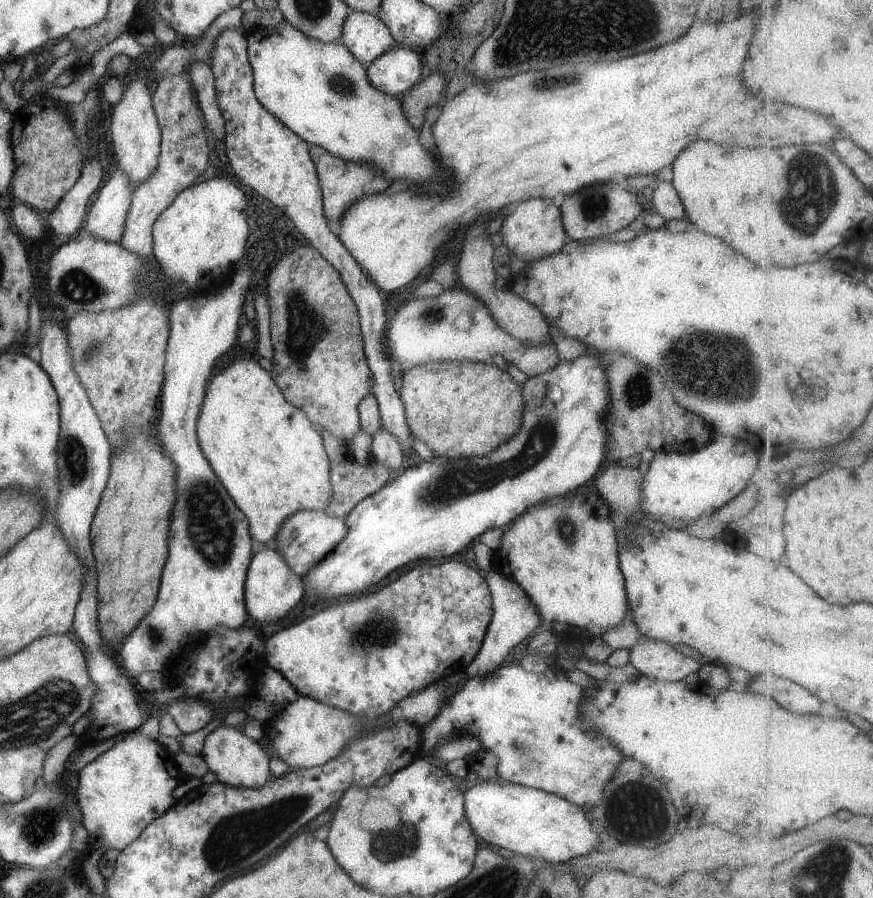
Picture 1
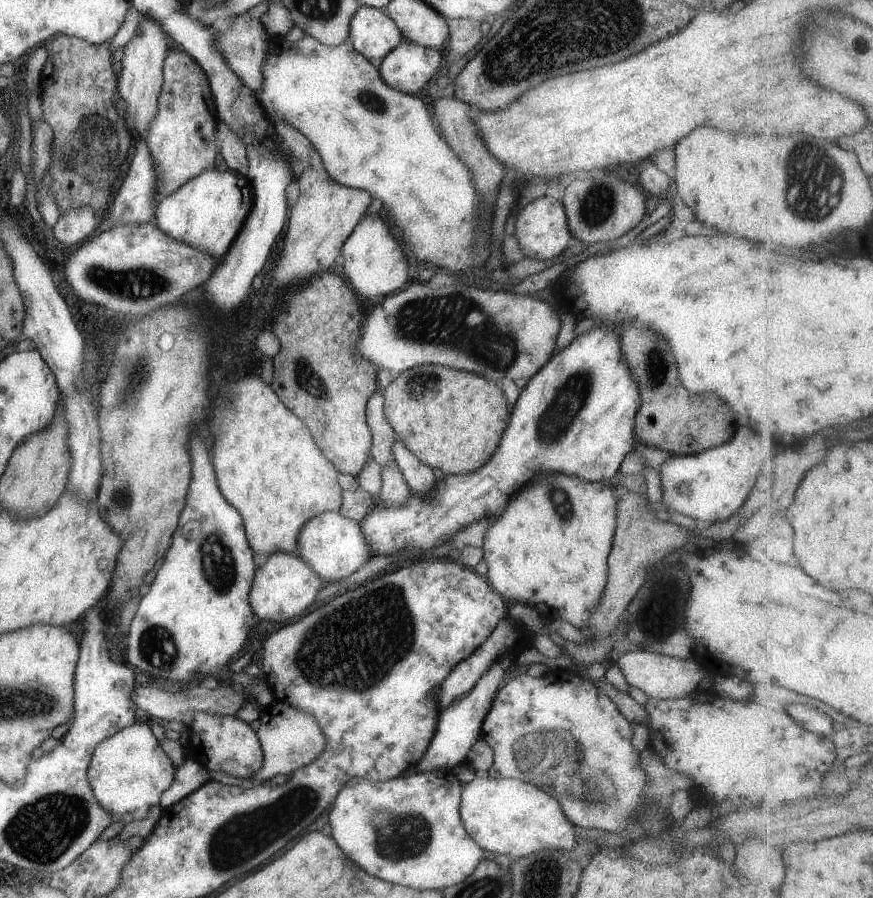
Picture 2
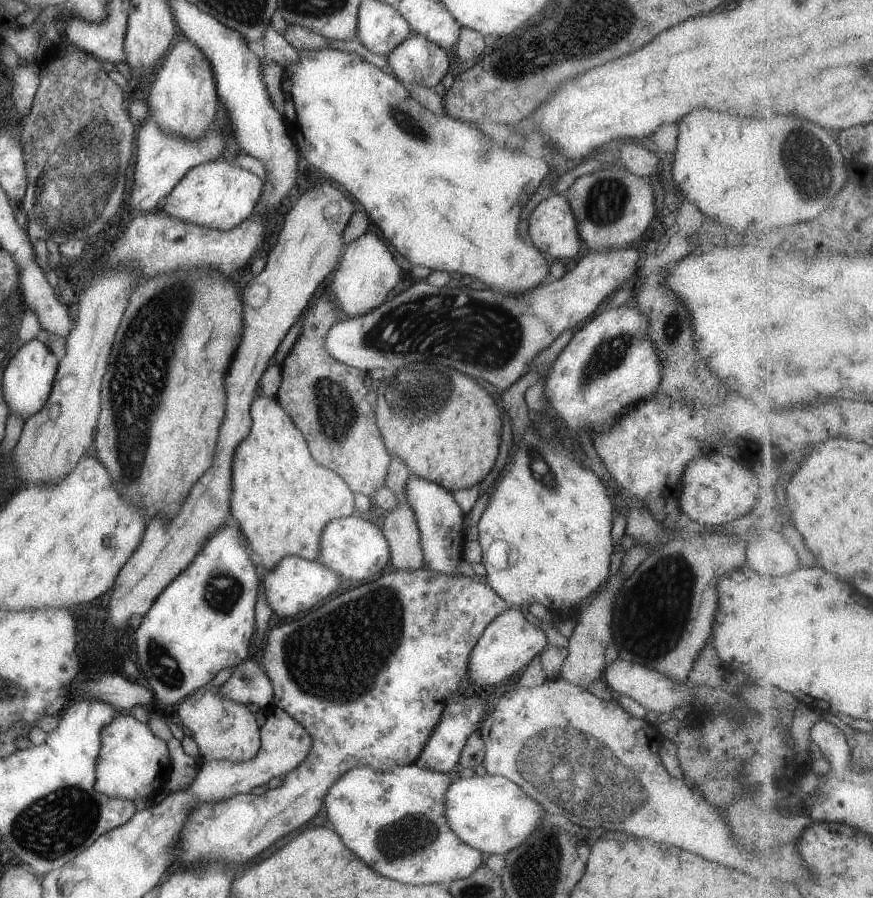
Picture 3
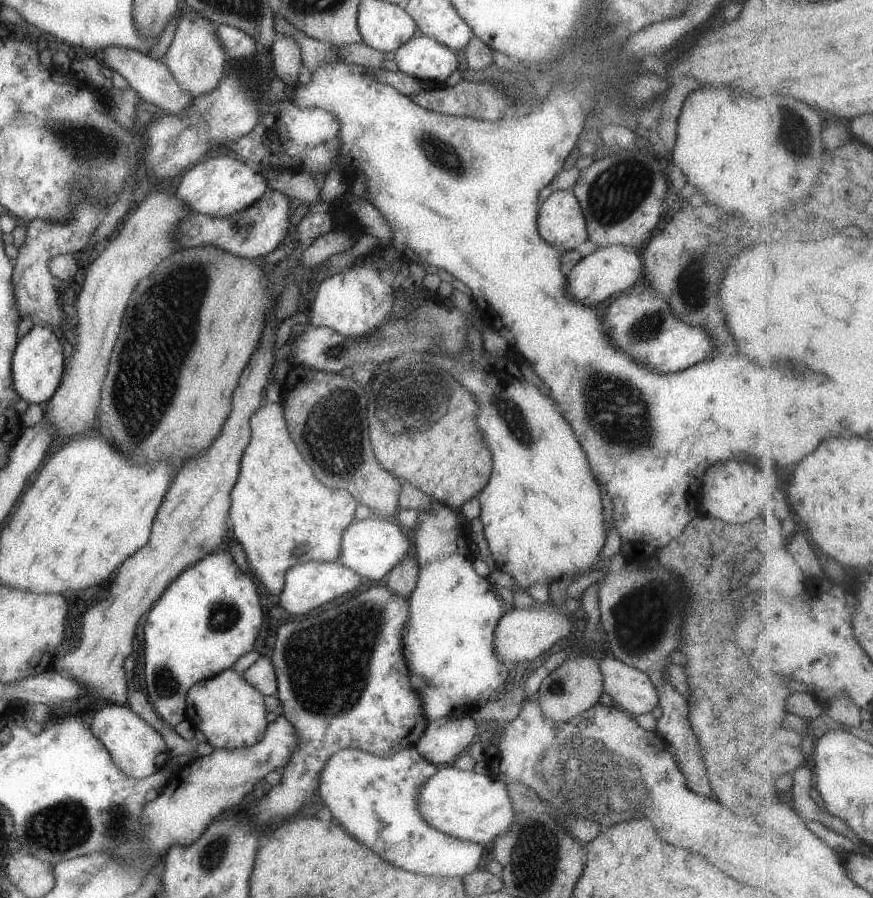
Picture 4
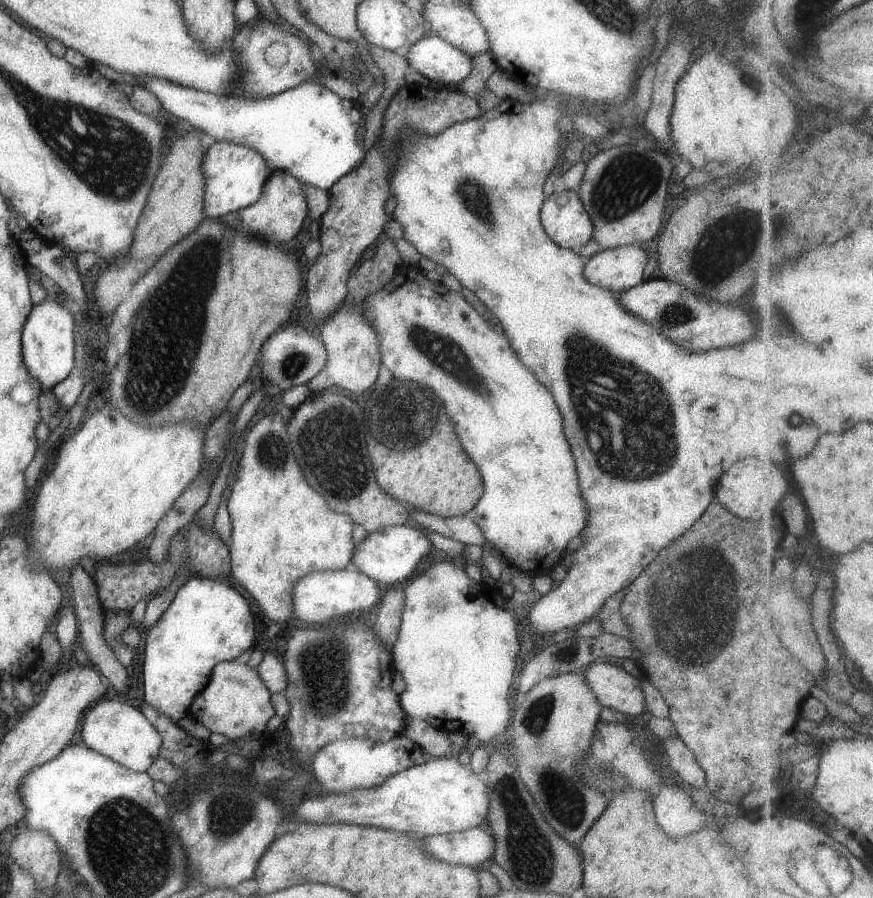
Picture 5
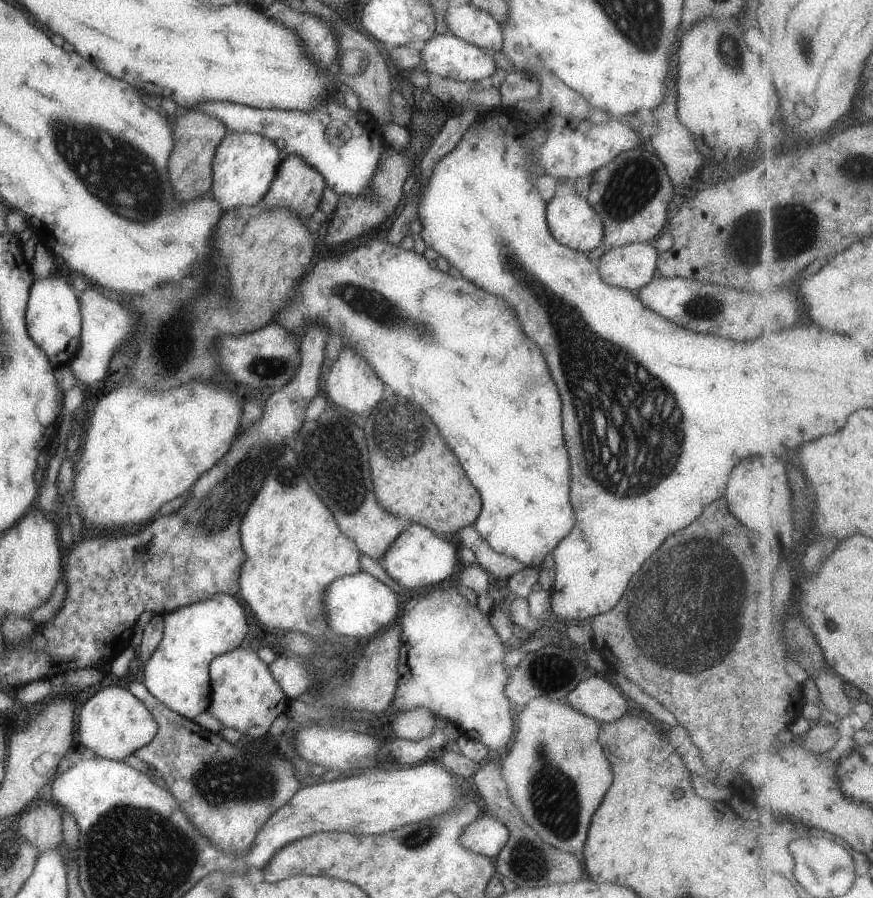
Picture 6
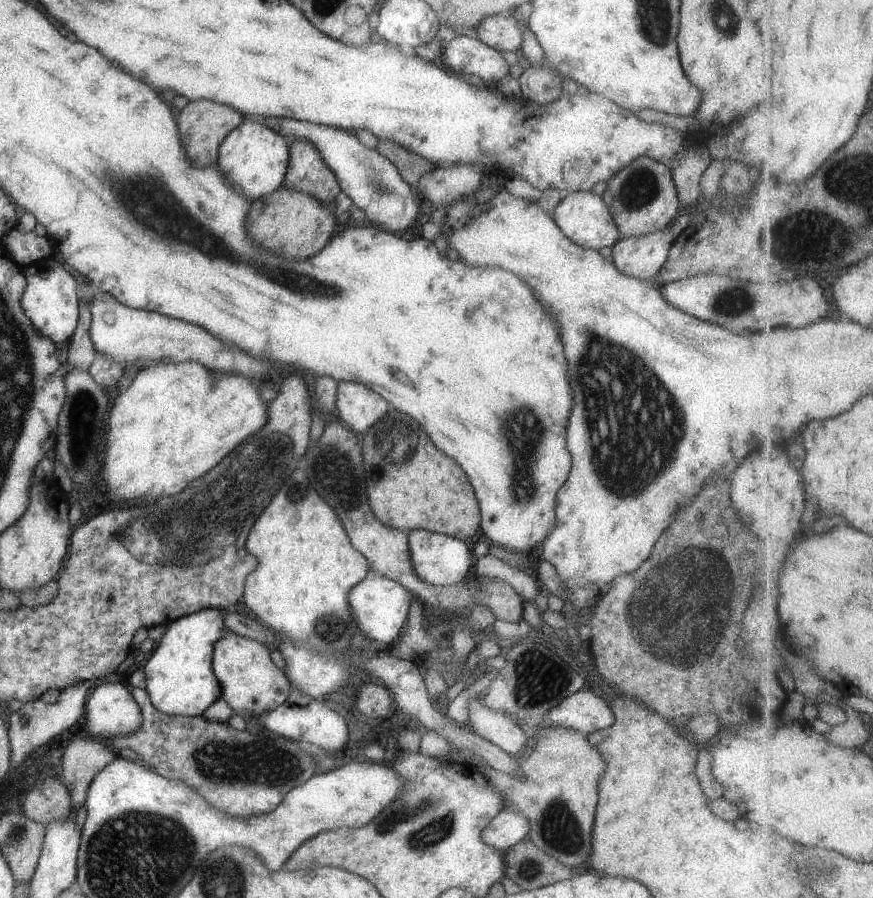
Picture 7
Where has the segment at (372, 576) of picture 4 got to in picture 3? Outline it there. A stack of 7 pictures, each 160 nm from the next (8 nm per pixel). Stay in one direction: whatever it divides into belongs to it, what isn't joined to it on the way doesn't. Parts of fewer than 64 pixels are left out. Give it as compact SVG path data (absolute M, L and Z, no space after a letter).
M358 512L346 517L332 518L320 530L315 561L332 570L341 580L367 580L375 572L381 572L389 558L388 542L382 530L364 520Z

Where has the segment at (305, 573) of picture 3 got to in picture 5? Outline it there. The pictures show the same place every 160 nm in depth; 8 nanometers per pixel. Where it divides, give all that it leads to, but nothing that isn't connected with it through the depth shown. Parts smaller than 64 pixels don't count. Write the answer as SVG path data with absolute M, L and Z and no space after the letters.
M343 567L337 570L313 571L299 578L290 590L292 598L292 616L305 620L309 626L319 626L332 622L330 618L337 618L343 614L350 614L349 618L357 618L369 610L380 599L379 592L383 587L372 578Z

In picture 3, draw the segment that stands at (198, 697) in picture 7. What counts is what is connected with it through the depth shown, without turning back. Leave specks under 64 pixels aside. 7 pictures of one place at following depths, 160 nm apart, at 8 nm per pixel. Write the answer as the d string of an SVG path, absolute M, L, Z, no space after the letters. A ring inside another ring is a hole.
M225 524L217 527L206 539L205 542L199 547L197 554L193 555L191 562L181 571L159 594L153 599L151 606L145 611L142 616L141 623L137 626L134 632L135 638L135 650L137 660L139 661L141 670L145 675L145 678L150 686L152 695L158 706L164 707L169 704L180 702L184 699L192 690L199 688L200 686L207 685L209 680L223 668L232 668L236 664L240 664L245 658L247 658L247 650L249 650L249 638L253 634L253 606L257 602L257 594L261 590L261 581L257 578L257 572L249 556L247 555L247 542L243 538L241 531L235 526L227 526ZM171 738L166 742L168 748L171 772L164 782L162 792L165 794L185 790L195 778L200 763L187 755L182 749L179 740Z

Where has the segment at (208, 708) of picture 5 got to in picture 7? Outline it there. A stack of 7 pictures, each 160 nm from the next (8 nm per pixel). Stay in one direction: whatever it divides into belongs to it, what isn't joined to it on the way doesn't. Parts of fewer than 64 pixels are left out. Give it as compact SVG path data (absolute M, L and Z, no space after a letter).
M231 631L217 640L212 648L212 671L218 680L222 698L232 710L232 714L249 712L259 716L273 710L283 702L291 691L288 678L269 657L271 648L257 641L245 638Z

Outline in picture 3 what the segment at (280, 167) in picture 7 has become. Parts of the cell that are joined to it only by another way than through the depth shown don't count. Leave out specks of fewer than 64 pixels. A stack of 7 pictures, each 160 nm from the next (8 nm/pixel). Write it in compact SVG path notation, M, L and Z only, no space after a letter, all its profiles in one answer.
M216 159L207 161L191 167L170 190L166 204L163 204L163 213L205 229L231 230L254 212L263 187L257 176L234 164L226 164L223 160L217 162Z

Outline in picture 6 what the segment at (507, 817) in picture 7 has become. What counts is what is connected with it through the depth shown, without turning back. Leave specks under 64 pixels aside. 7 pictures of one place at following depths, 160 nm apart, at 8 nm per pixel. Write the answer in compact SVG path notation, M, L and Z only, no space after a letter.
M488 815L477 817L461 831L459 844L471 853L493 860L506 843L509 833L505 825Z

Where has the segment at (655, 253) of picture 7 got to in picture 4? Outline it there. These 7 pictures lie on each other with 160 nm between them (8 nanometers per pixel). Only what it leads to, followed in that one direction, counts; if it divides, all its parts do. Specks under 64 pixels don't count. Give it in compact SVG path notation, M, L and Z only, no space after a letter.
M609 245L596 247L591 254L580 258L566 275L564 295L570 301L584 307L603 306L618 294L631 289L635 280L642 276L641 260L632 247Z

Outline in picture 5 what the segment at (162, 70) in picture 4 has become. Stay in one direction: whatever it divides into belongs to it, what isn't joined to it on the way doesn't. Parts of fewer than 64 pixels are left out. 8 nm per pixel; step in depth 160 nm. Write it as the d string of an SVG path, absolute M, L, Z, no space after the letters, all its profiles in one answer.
M137 75L135 80L179 121L211 136L215 142L241 145L260 154L270 174L287 173L299 182L328 191L339 177L358 167L364 158L362 145L355 144L360 102L339 98L313 80L256 101L207 93L149 75Z

